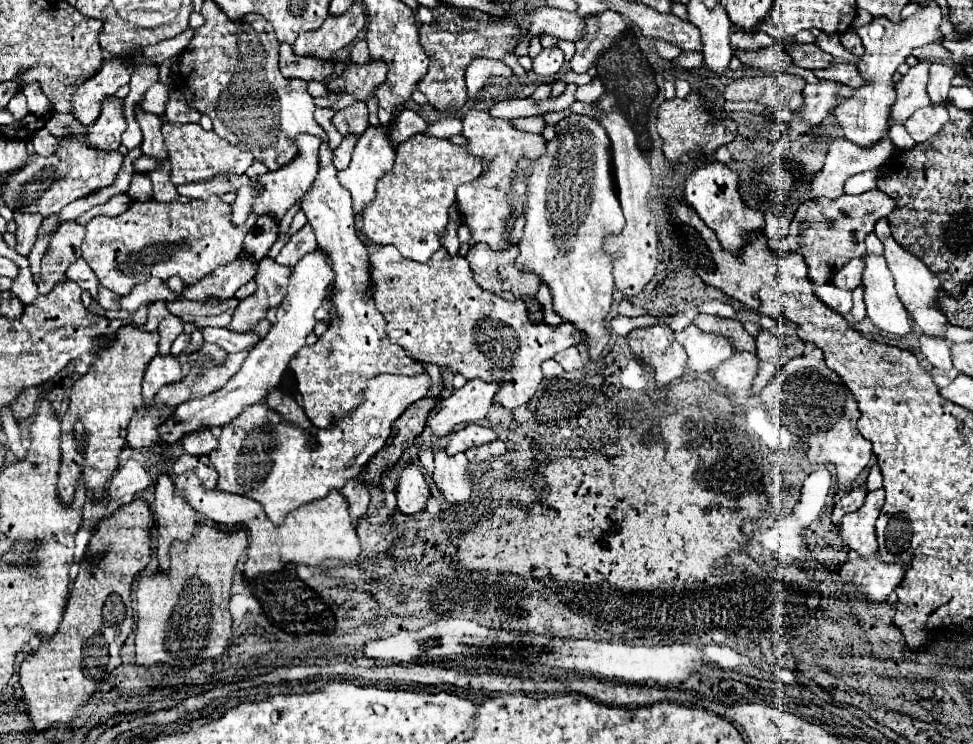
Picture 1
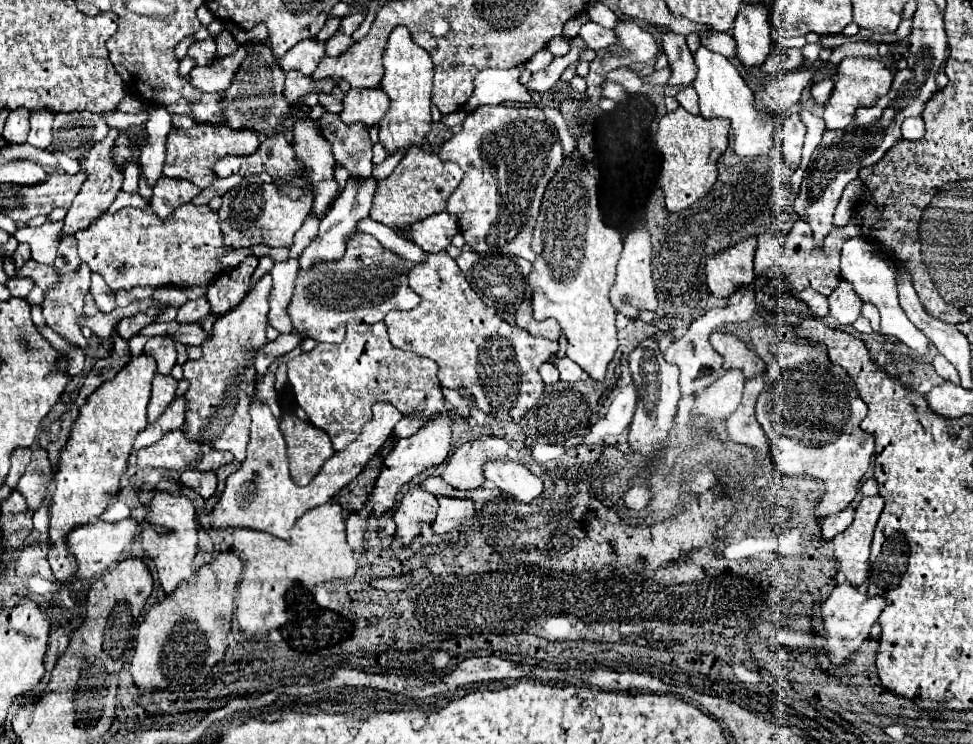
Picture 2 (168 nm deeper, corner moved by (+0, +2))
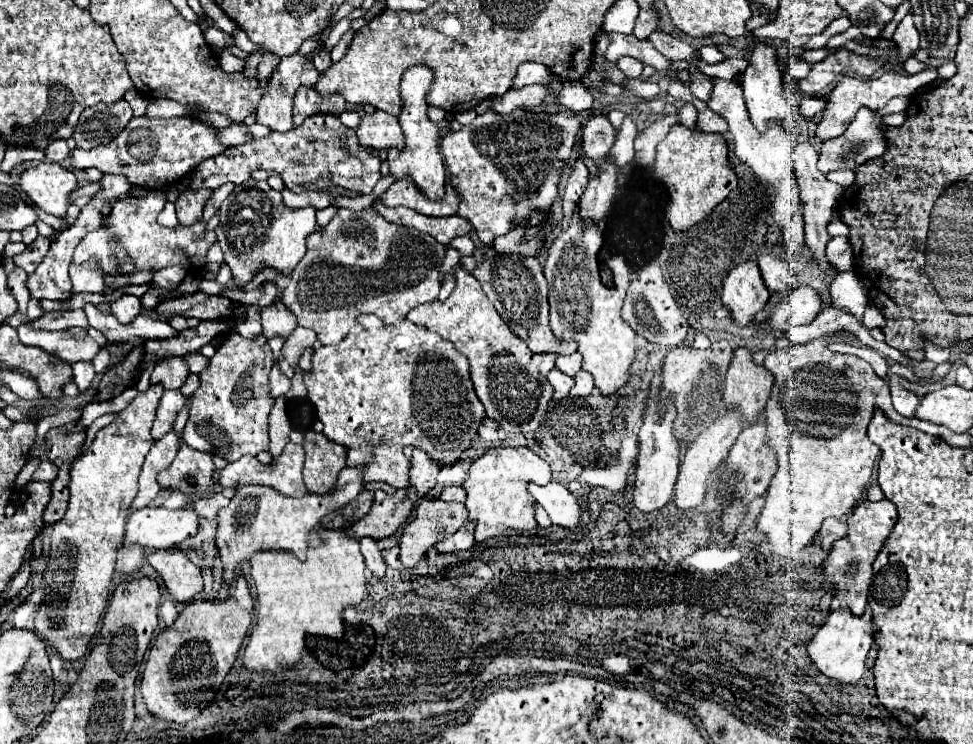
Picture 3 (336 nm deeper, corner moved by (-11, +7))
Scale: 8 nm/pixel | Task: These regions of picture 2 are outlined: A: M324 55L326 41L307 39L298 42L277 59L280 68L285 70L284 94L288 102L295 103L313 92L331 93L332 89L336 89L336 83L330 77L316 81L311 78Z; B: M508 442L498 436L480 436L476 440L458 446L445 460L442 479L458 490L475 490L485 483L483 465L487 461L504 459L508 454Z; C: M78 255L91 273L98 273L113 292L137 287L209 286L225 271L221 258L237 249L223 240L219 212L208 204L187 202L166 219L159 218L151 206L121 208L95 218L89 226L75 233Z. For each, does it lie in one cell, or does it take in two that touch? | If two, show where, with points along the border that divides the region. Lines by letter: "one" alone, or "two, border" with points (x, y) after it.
A: two, border (285, 72), (290, 69), (298, 69), (310, 76)
B: one
C: one

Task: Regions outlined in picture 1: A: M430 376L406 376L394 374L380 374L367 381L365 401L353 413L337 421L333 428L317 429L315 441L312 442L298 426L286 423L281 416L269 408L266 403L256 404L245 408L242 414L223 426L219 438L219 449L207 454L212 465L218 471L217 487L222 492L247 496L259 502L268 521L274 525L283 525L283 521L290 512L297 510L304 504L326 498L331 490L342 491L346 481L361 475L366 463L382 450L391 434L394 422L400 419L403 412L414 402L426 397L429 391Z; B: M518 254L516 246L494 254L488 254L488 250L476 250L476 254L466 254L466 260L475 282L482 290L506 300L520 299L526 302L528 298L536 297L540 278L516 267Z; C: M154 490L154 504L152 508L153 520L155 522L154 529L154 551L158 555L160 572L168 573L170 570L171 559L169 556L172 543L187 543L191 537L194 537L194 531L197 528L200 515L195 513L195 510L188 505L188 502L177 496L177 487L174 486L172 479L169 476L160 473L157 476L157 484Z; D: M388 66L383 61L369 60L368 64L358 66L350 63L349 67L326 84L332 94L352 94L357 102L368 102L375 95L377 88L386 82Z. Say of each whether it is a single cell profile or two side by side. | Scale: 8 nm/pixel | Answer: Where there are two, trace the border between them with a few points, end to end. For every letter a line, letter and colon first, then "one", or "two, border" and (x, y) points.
A: one
B: one
C: one
D: one

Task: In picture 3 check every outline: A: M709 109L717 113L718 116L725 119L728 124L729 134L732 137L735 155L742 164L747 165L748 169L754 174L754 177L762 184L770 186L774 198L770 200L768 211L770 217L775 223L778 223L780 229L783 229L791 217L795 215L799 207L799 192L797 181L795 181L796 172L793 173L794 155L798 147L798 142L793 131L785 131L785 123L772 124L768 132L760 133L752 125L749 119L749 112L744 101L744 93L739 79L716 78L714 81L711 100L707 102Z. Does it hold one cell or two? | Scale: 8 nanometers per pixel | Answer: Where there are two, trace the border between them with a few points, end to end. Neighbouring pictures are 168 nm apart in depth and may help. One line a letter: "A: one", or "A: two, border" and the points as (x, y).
A: one

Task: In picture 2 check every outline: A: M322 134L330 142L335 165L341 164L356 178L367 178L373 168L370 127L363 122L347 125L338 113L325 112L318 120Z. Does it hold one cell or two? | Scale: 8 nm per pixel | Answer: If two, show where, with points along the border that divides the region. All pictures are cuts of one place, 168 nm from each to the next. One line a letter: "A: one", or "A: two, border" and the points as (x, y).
A: one

